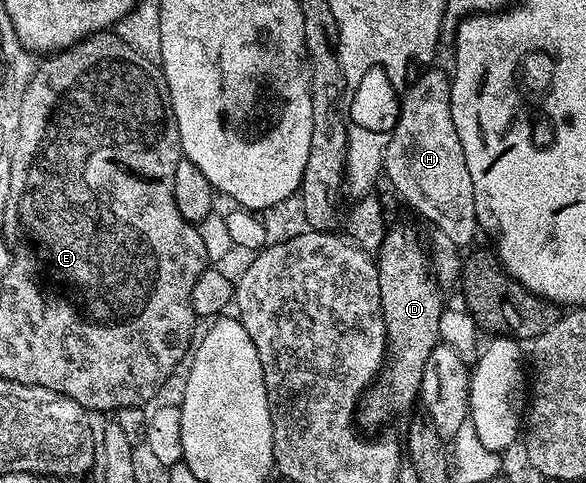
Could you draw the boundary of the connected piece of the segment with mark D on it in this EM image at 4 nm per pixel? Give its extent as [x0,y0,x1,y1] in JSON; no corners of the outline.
[355,225,446,429]

